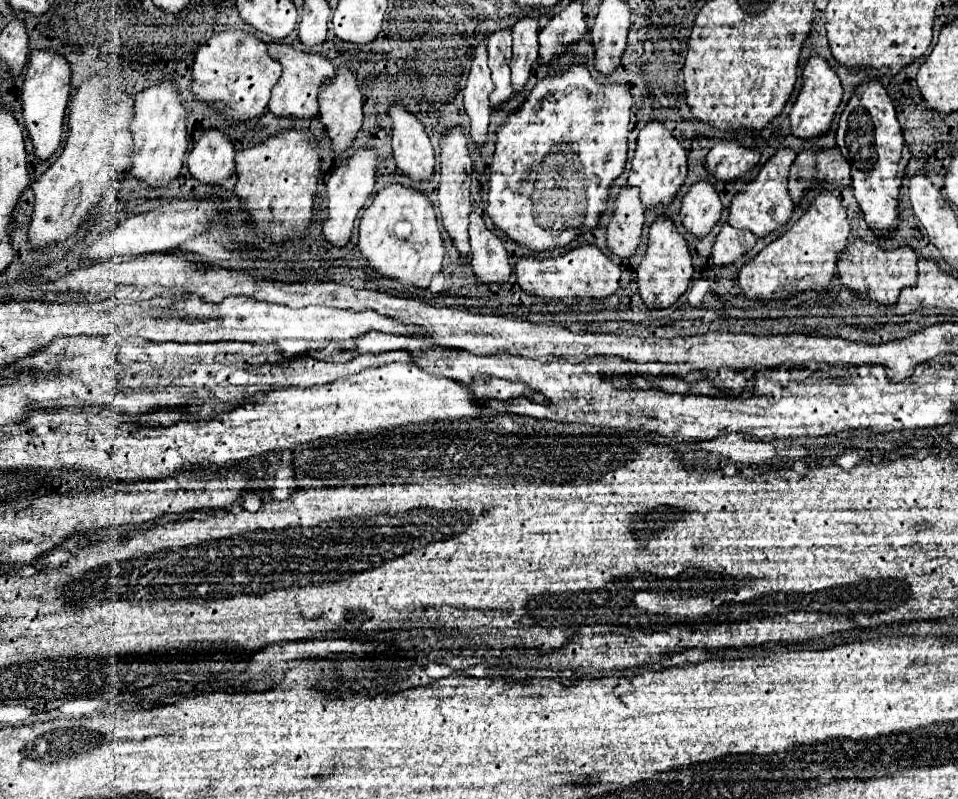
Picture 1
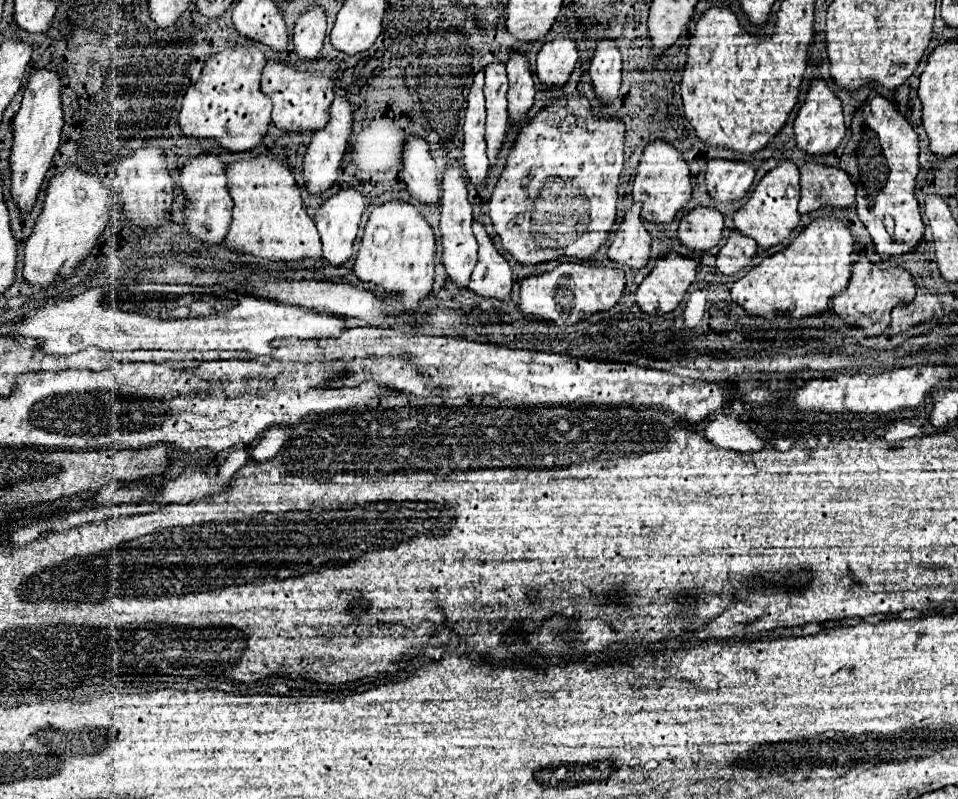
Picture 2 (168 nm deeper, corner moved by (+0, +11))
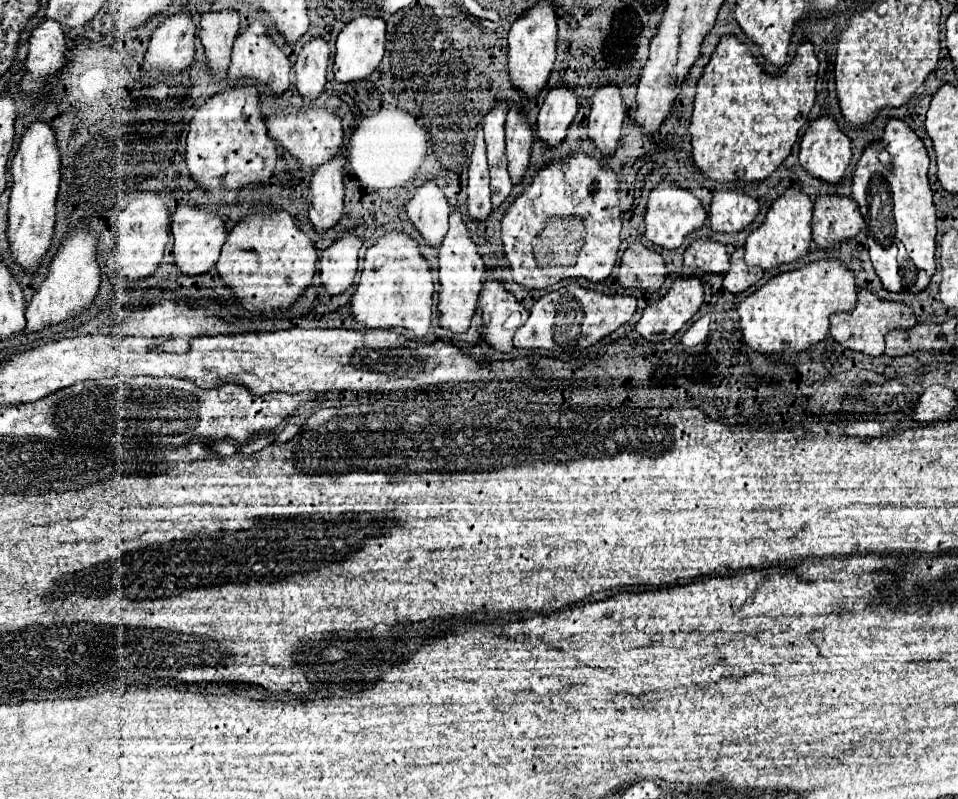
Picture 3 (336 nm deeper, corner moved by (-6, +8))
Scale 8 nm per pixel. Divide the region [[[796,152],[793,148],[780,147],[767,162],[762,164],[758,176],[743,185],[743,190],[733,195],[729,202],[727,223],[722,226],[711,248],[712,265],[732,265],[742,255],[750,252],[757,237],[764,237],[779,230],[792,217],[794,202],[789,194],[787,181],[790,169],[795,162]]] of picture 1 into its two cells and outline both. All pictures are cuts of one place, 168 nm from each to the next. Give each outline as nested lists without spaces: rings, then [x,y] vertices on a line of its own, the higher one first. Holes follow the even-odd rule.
[[[778,148],[776,153],[762,164],[758,176],[746,182],[743,190],[733,195],[729,202],[730,216],[728,216],[727,224],[739,230],[750,230],[756,237],[764,237],[782,228],[792,217],[795,207],[788,192],[787,181],[796,155],[793,148]]]
[[[725,223],[715,237],[710,264],[732,265],[754,248],[756,238],[750,230],[739,230]]]

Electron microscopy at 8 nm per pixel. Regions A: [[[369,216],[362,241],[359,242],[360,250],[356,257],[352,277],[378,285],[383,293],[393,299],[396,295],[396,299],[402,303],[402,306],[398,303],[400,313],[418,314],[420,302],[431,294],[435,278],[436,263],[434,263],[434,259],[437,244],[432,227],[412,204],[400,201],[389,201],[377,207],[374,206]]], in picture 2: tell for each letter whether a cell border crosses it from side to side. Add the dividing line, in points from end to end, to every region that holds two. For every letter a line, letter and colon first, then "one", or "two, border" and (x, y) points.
A: one

